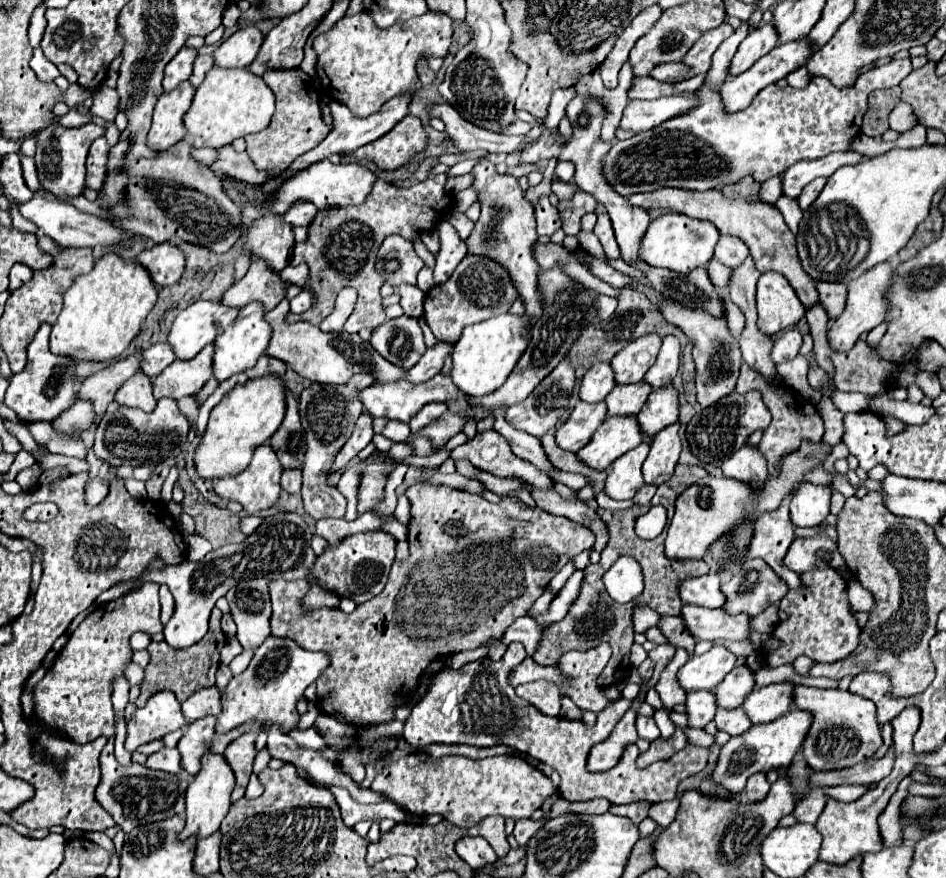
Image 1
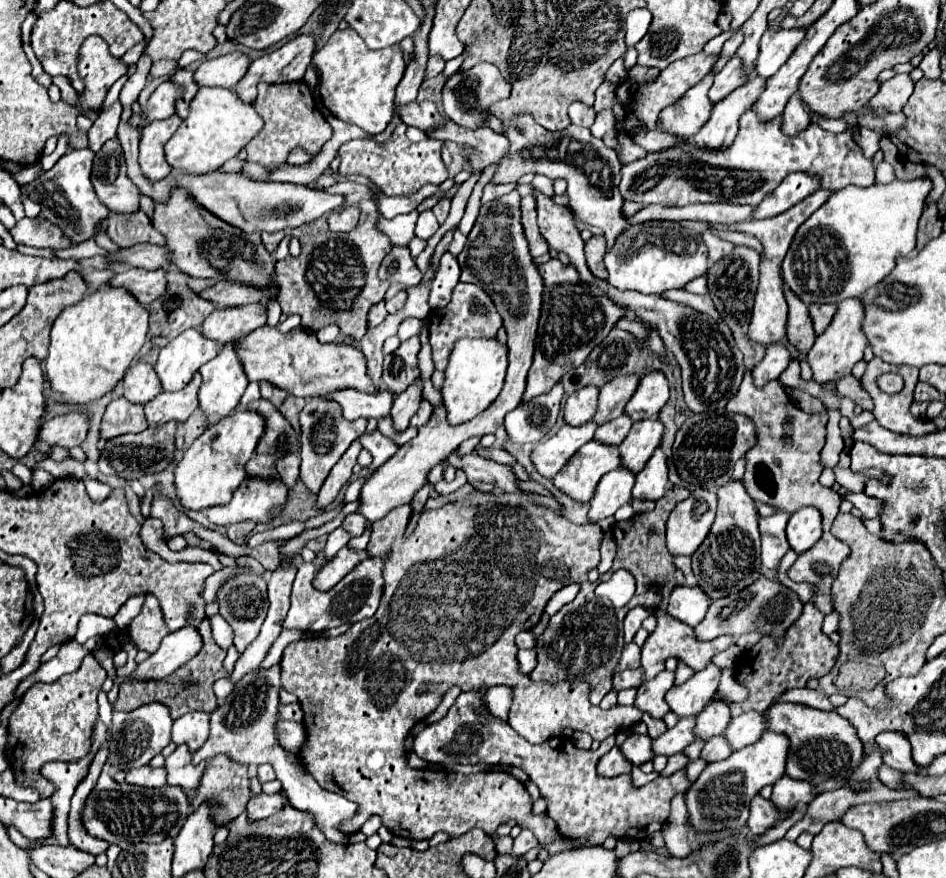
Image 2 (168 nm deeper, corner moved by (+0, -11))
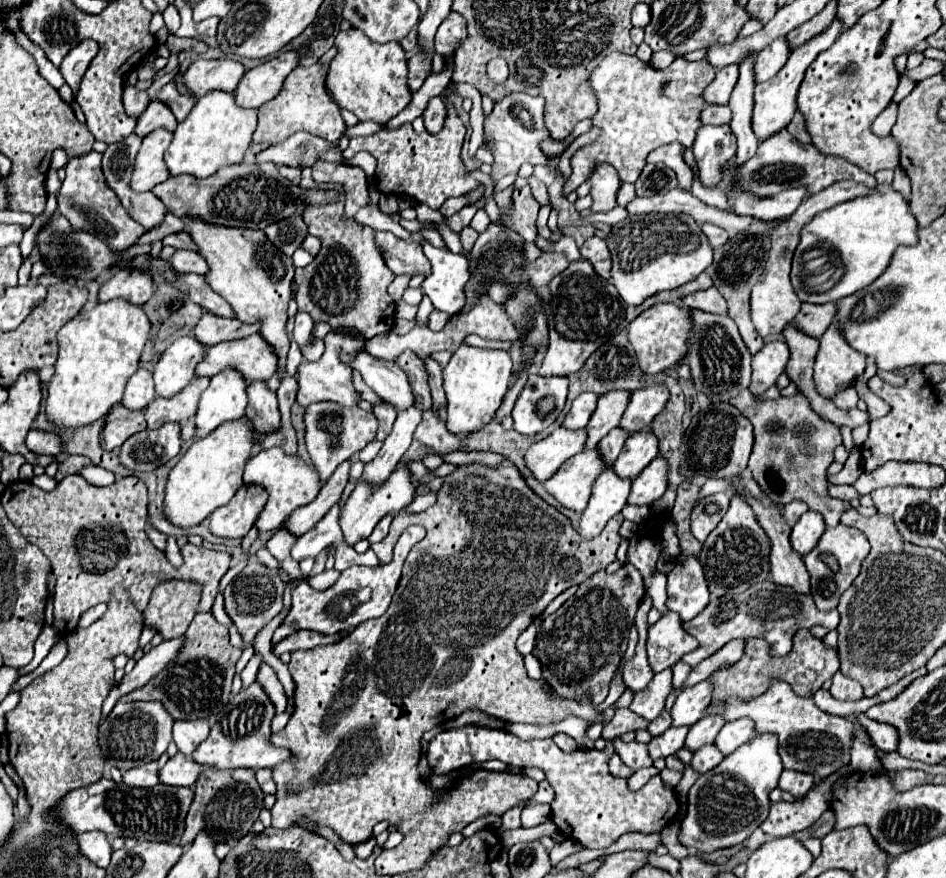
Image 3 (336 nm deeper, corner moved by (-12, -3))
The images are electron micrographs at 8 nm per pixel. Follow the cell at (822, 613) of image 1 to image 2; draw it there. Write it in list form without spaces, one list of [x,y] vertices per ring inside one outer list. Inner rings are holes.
[[[804,604],[800,620],[796,620],[796,624],[788,628],[782,646],[776,646],[774,638],[762,636],[750,648],[750,652],[746,650],[740,654],[736,664],[736,682],[748,690],[748,698],[744,702],[732,702],[716,692],[714,700],[728,702],[732,718],[748,710],[766,712],[790,688],[804,688],[810,678],[822,678],[824,674],[828,674],[836,662],[838,646],[830,642],[826,634],[822,634],[822,620],[824,614],[820,614],[812,604]]]

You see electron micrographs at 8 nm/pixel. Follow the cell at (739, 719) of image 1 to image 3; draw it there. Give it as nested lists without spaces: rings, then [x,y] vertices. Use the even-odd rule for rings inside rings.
[[[708,744],[708,746],[702,746],[700,750],[694,752],[690,766],[704,774],[704,772],[712,770],[714,766],[718,766],[722,758],[724,758],[724,754],[720,754],[720,750],[716,750],[716,744]]]

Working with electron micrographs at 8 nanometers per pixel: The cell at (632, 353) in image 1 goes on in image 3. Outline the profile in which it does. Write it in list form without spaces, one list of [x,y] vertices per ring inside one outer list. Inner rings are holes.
[[[610,390],[608,394],[602,394],[598,400],[598,408],[592,414],[586,432],[588,432],[588,442],[586,448],[598,446],[598,442],[620,424],[620,418],[624,410],[628,408],[628,396],[632,392],[628,390]]]

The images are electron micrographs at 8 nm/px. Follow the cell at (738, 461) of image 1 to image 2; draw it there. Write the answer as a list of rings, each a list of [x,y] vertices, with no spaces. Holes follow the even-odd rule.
[[[740,480],[728,482],[718,490],[716,520],[704,544],[700,544],[698,550],[692,554],[692,570],[694,576],[698,578],[698,586],[710,600],[736,594],[754,584],[762,576],[758,512]]]

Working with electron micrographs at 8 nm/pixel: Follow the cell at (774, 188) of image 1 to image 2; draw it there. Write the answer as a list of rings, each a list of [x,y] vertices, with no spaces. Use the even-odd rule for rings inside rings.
[[[692,204],[686,208],[662,208],[662,206],[644,206],[634,216],[626,216],[632,224],[644,224],[646,220],[702,220],[702,222],[742,222],[752,220],[750,206],[732,206],[732,204]]]

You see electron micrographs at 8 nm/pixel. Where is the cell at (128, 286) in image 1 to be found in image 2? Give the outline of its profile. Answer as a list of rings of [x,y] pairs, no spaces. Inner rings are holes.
[[[104,284],[100,290],[88,294],[76,306],[70,306],[56,318],[46,358],[46,376],[50,382],[50,390],[58,392],[60,402],[64,404],[88,404],[100,400],[124,378],[130,362],[140,352],[146,340],[146,332],[148,332],[148,312],[124,288],[110,288]]]

